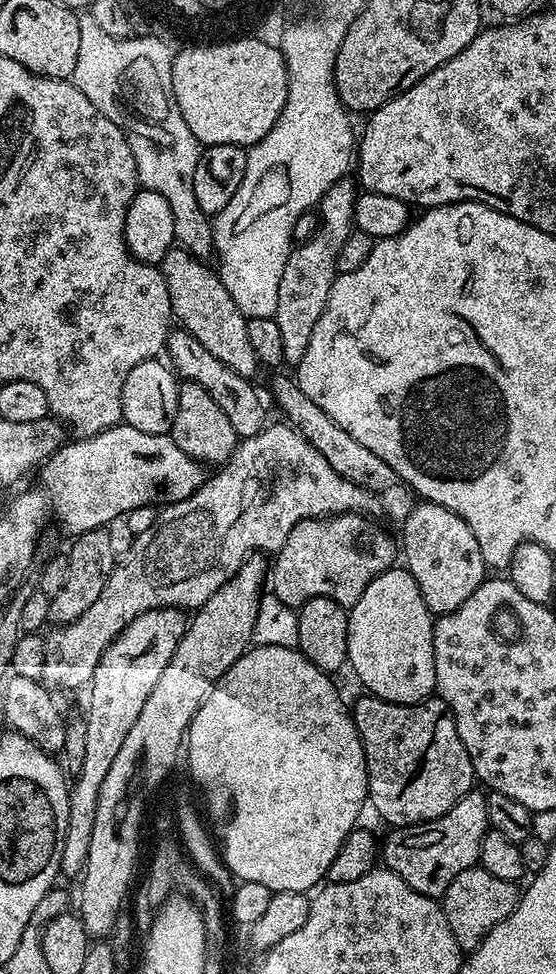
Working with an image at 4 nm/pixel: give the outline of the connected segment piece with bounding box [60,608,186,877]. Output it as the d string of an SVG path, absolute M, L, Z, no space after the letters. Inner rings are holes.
M155 608L143 612L117 634L114 642L110 642L94 670L92 683L87 689L88 713L83 717L86 722L86 755L82 758L82 770L71 781L68 793L70 818L60 863L61 873L65 877L79 877L84 871L90 850L90 834L94 834L98 790L102 790L102 782L106 779L114 757L134 722L138 722L142 705L146 698L150 698L150 690L154 690L162 670L166 670L166 662L170 662L185 627L186 616L179 608Z

